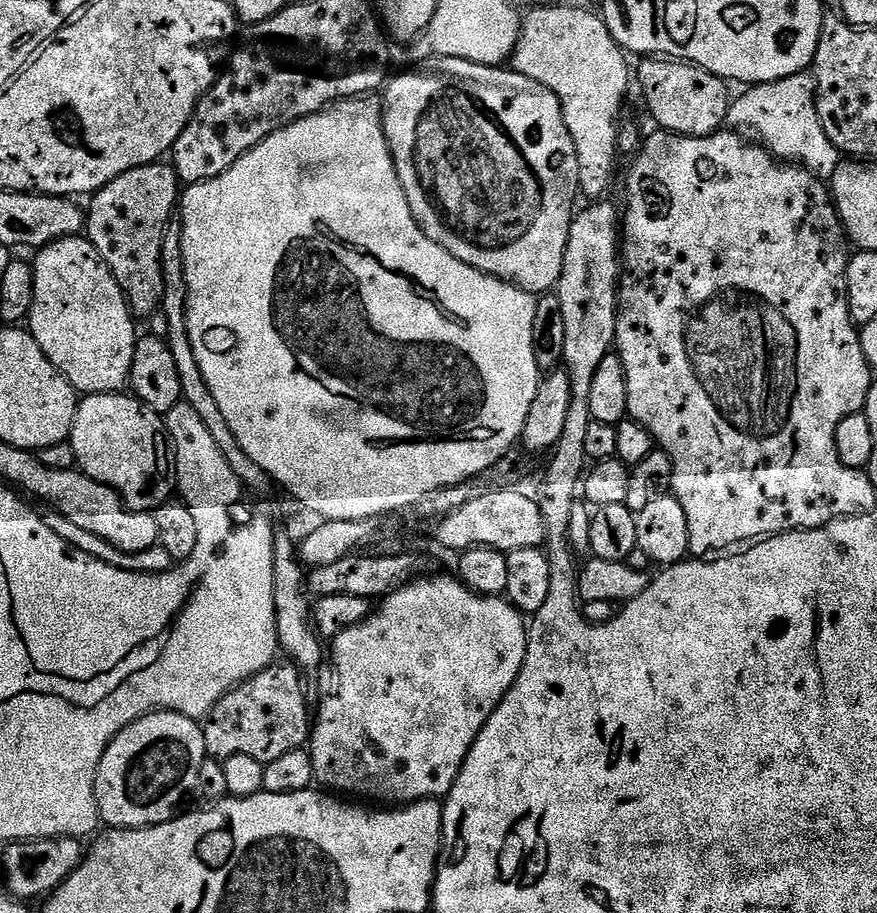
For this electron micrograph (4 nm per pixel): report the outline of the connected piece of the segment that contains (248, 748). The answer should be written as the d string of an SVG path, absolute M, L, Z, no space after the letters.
M277 662L263 668L237 688L231 688L212 707L212 711L203 721L208 756L223 762L226 758L234 758L234 754L247 754L250 758L258 758L258 762L266 765L274 762L274 758L282 758L282 754L290 754L290 750L305 747L310 740L310 712L308 716L308 696L304 693L304 680L300 675L302 672L297 665L291 662Z

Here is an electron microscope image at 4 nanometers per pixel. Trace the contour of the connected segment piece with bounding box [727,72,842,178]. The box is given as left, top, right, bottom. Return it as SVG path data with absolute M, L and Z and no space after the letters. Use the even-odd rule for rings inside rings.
M799 72L790 78L745 87L741 92L744 93L728 105L727 123L733 129L760 136L756 137L759 143L773 156L807 168L818 178L831 178L835 174L842 163L842 154L834 142L826 138L826 130L822 130L816 109L816 79L813 76L808 72Z

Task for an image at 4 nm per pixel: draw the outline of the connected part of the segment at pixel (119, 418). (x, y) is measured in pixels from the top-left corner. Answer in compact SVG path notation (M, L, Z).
M115 392L101 396L85 395L76 405L70 443L74 450L76 468L94 482L113 488L133 512L155 513L156 509L173 499L176 474L168 425L161 413L144 407L135 396Z

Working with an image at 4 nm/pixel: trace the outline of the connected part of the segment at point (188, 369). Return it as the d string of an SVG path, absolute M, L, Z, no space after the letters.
M176 218L168 221L162 238L162 298L158 312L159 315L164 315L164 324L168 327L166 339L170 346L170 354L174 354L174 366L178 366L178 378L182 378L183 403L194 406L198 418L202 418L203 424L206 425L206 430L210 430L210 435L213 436L214 443L218 445L218 450L222 450L222 458L226 458L226 462L230 462L230 470L234 470L234 474L238 474L245 489L253 497L266 495L271 488L274 488L274 482L266 474L266 470L262 470L262 466L258 466L254 462L254 458L250 458L250 454L246 454L246 450L242 450L242 446L238 446L238 438L234 438L234 430L230 430L230 422L226 422L222 410L218 407L218 402L214 402L214 394L210 394L210 386L206 386L206 378L202 378L198 358L194 358L194 346L190 346L188 287L186 286L184 259L182 258L182 225Z

